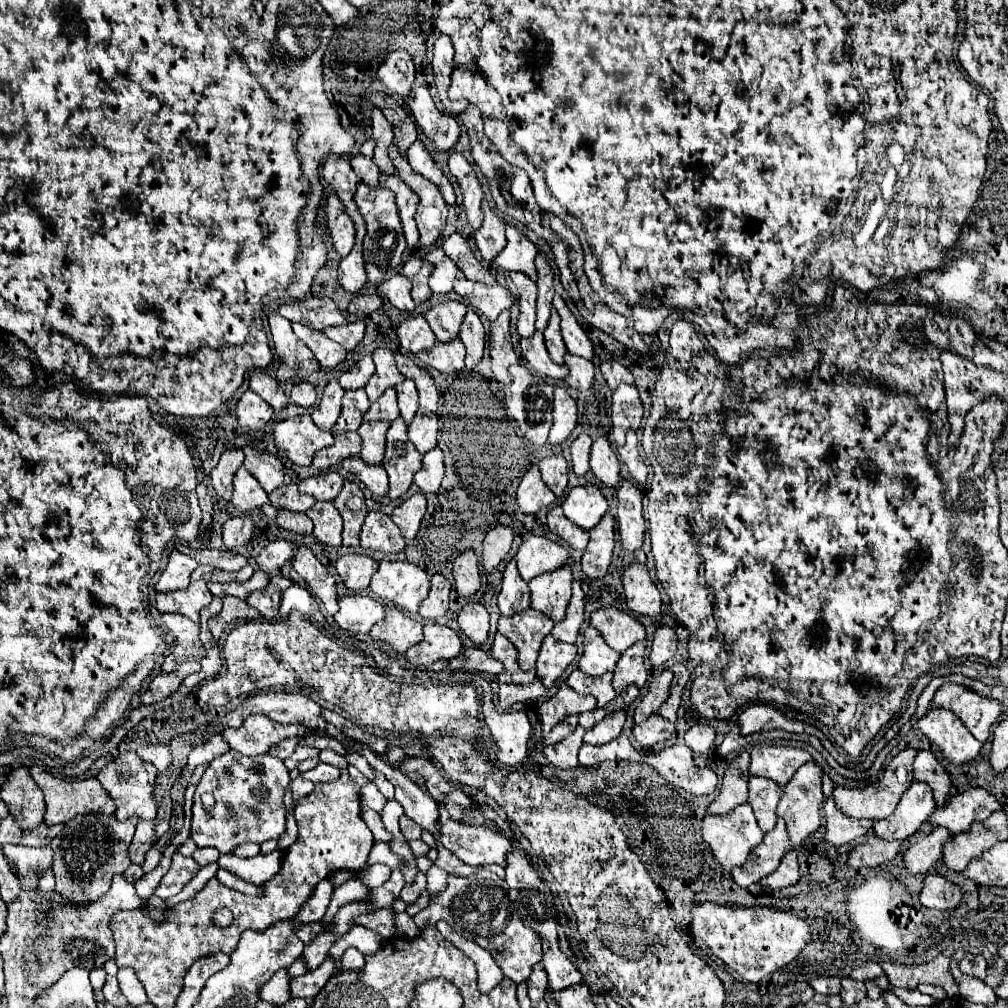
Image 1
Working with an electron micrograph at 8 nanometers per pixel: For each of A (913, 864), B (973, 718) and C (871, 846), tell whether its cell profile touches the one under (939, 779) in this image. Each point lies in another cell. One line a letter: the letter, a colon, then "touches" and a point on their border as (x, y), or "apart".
A: apart
B: apart
C: apart

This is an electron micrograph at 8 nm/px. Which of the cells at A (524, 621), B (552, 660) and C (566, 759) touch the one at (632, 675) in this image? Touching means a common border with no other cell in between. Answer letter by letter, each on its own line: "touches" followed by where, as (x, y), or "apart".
A: apart
B: apart
C: apart

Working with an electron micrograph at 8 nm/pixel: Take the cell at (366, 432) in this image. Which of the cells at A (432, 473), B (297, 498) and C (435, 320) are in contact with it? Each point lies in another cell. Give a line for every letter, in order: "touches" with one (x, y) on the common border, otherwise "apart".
A: apart
B: apart
C: apart

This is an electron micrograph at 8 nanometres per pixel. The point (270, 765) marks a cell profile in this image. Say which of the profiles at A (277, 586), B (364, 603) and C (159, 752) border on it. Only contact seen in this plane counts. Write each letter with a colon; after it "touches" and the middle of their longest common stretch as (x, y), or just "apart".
A: apart
B: apart
C: apart

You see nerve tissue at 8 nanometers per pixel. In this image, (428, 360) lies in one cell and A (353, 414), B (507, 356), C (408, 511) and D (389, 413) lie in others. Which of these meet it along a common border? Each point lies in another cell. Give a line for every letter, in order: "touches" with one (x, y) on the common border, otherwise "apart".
A: apart
B: apart
C: apart
D: apart

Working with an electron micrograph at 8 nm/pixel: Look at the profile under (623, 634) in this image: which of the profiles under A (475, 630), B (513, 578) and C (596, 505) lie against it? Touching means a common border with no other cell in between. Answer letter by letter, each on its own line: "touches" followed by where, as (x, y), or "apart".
A: apart
B: apart
C: apart

